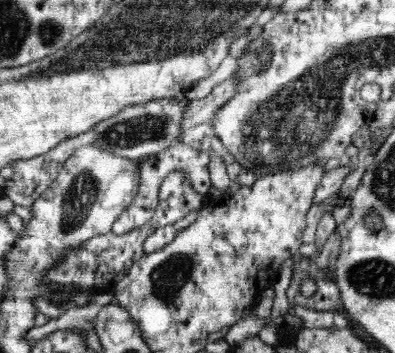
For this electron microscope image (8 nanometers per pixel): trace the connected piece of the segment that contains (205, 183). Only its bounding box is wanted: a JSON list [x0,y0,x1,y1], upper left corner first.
[112,143,212,236]

